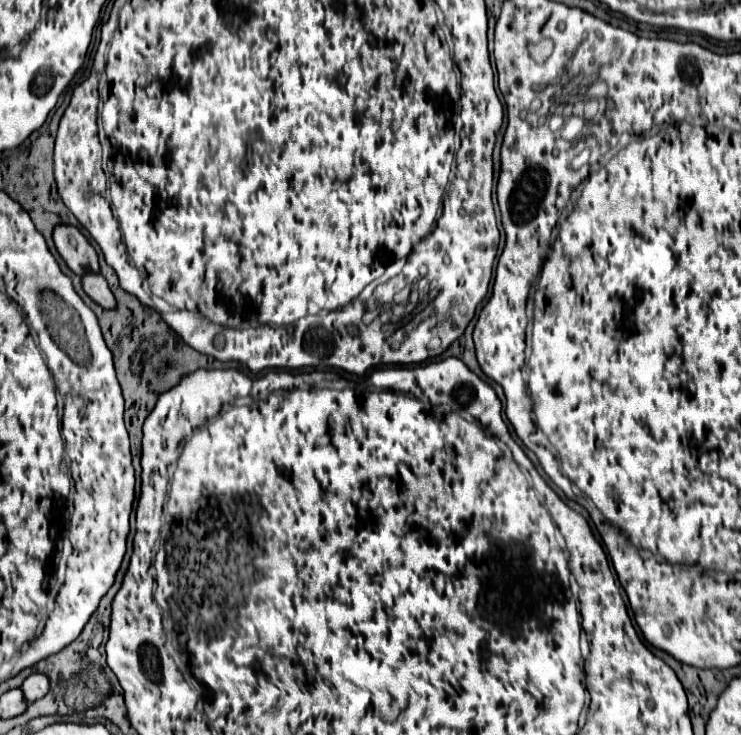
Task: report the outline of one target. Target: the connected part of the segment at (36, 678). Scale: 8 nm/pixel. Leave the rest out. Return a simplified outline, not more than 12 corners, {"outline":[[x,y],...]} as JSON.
{"outline":[[32,673],[22,683],[26,701],[42,699],[50,683],[44,673]]}

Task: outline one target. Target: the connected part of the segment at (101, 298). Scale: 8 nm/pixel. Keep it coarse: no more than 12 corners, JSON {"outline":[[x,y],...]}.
{"outline":[[84,273],[82,287],[104,309],[114,307],[112,291],[100,273]]}

